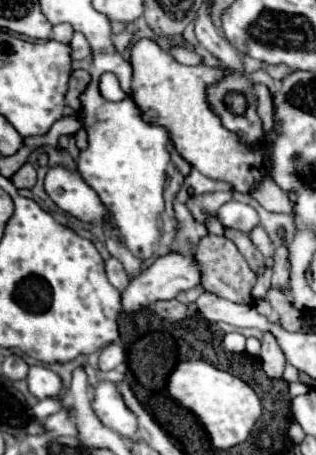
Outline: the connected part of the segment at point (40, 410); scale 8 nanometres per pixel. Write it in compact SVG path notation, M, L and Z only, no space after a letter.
M44 399L44 401L38 401L38 405L34 405L34 415L36 415L36 419L38 421L44 421L48 415L52 415L52 413L58 413L62 409L62 405L60 405L60 401L56 401L56 399Z

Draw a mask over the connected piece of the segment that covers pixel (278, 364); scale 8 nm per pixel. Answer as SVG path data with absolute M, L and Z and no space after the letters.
M270 333L262 335L262 353L260 353L260 359L262 359L262 369L266 371L268 377L272 377L272 379L280 379L282 377L286 359L284 359L284 353L278 347L276 339Z

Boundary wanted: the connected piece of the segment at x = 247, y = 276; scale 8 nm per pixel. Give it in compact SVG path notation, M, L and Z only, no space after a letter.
M206 235L198 247L196 247L196 259L202 263L202 287L222 299L228 299L232 303L252 303L250 289L256 283L254 271L248 267L244 257L238 253L236 245L228 237L218 235Z

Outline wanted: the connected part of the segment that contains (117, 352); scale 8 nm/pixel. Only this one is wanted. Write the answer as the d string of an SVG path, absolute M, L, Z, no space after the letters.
M112 343L112 345L108 345L108 347L104 347L100 351L98 369L110 371L110 369L116 369L124 361L126 361L126 349L122 345L118 345L118 343Z

